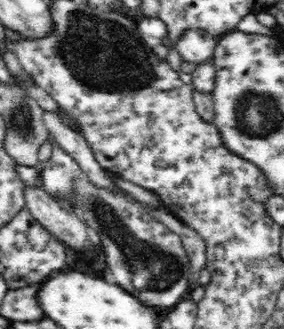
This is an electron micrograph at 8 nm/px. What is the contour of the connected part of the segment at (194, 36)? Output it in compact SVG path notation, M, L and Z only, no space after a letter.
M200 29L185 30L176 41L174 48L180 53L184 62L197 66L213 62L217 39Z

